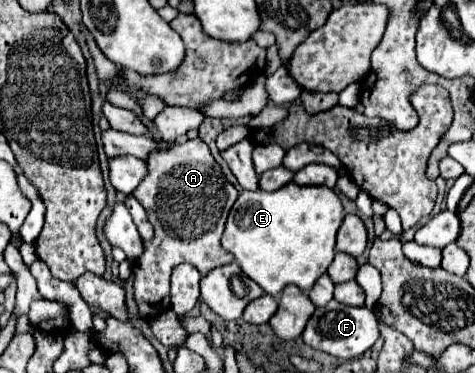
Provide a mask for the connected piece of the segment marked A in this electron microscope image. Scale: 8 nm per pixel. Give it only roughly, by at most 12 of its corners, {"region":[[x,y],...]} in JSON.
{"region":[[202,139],[156,149],[132,191],[154,237],[134,261],[138,317],[170,309],[172,267],[232,263],[238,191]]}

